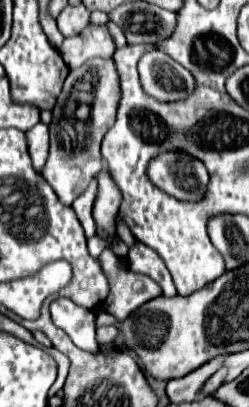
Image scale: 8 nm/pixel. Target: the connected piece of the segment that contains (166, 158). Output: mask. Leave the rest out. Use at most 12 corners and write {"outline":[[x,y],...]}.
{"outline":[[185,151],[151,159],[147,177],[181,201],[203,199],[205,165]]}

